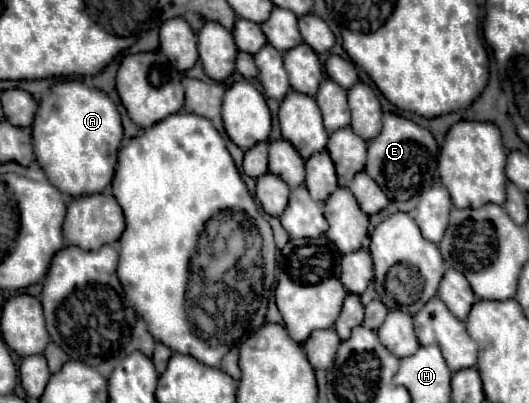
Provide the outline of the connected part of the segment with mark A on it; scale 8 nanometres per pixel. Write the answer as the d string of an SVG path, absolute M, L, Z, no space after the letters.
M79 81L57 83L55 87L51 87L49 93L43 97L33 121L33 145L35 145L37 163L47 173L47 179L59 191L71 197L103 193L107 189L115 173L117 151L119 151L121 139L123 139L123 127L121 127L121 119L115 109L115 103L107 97L107 93L99 89L91 89Z

